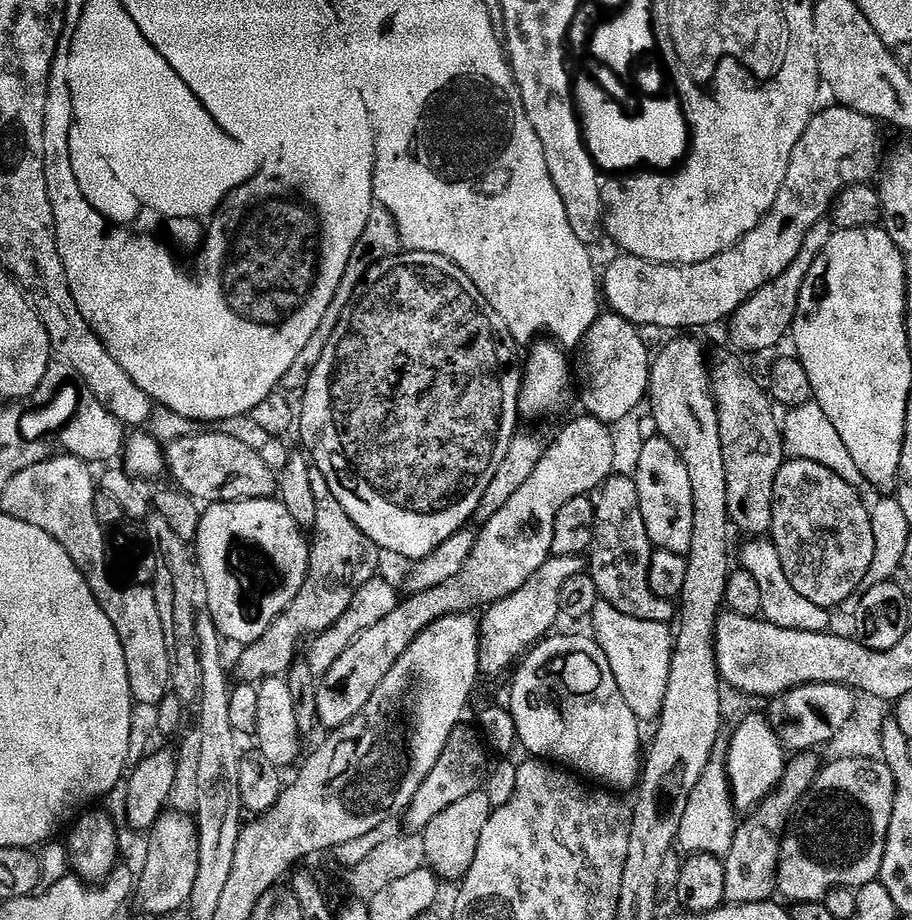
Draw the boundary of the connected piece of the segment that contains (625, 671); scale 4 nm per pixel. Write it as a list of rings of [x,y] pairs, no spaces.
[[[602,604],[595,609],[593,627],[594,636],[596,632],[596,640],[604,654],[603,659],[610,666],[616,679],[616,685],[632,707],[636,709],[637,717],[644,718],[647,712],[652,715],[652,718],[659,717],[662,711],[662,690],[668,687],[670,672],[676,676],[675,672],[671,670],[674,659],[674,642],[670,636],[668,639],[669,625],[651,620],[636,620],[632,616],[623,615],[614,607]]]

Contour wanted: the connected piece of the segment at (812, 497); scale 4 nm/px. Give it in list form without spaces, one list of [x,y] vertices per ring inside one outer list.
[[[812,486],[797,488],[779,497],[772,517],[772,531],[775,550],[781,556],[786,578],[793,584],[793,590],[802,598],[815,606],[836,604],[836,601],[847,605],[856,591],[863,589],[873,575],[876,563],[875,534],[872,521],[868,518],[859,520],[848,508],[827,500],[820,492],[815,492]]]

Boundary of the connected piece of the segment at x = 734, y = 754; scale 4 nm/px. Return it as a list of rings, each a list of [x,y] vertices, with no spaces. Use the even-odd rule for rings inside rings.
[[[750,718],[737,730],[726,767],[730,795],[739,811],[744,812],[754,807],[783,783],[788,757],[786,758],[782,746],[784,747],[784,744],[779,733],[777,731],[775,733],[762,720]]]

